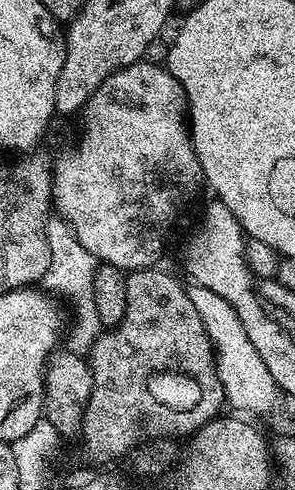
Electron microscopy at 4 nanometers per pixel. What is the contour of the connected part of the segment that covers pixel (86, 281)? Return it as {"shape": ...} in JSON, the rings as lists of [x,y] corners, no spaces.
{"shape":[[[53,217],[48,220],[46,238],[49,239],[50,243],[50,263],[46,269],[46,275],[43,277],[42,284],[46,290],[54,294],[60,295],[59,293],[63,293],[70,295],[71,303],[75,307],[75,325],[67,349],[70,353],[82,357],[88,356],[93,343],[103,329],[93,295],[94,275],[99,262],[91,252],[86,251],[80,241],[76,239],[71,226],[63,221],[62,218]]]}

